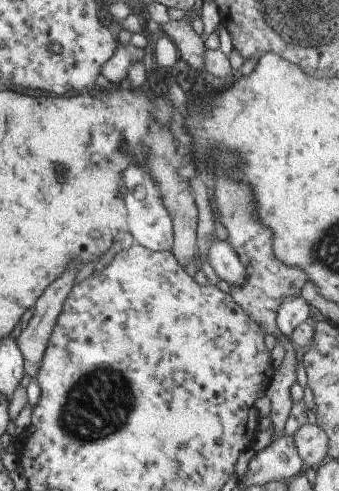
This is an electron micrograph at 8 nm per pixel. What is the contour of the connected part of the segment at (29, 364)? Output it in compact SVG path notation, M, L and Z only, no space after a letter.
M73 261L61 276L42 293L42 296L40 296L34 305L34 314L28 322L28 326L26 326L26 329L20 333L16 340L20 352L23 354L25 374L28 374L31 380L36 381L39 375L43 354L45 353L52 329L56 324L58 315L61 313L64 301L68 298L69 292L74 285L74 278L77 272L77 261Z

